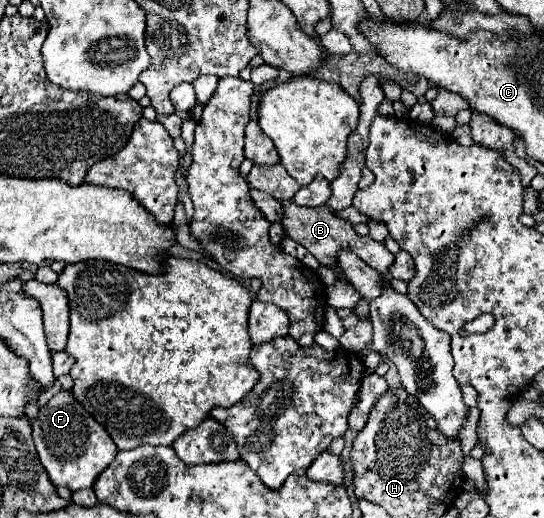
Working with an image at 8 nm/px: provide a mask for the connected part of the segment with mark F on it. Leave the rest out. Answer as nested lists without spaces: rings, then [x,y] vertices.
[[[70,390],[58,392],[44,406],[40,406],[38,416],[32,420],[32,438],[52,484],[66,486],[72,492],[92,488],[98,474],[118,454],[110,434],[90,416],[90,412],[72,396]]]

